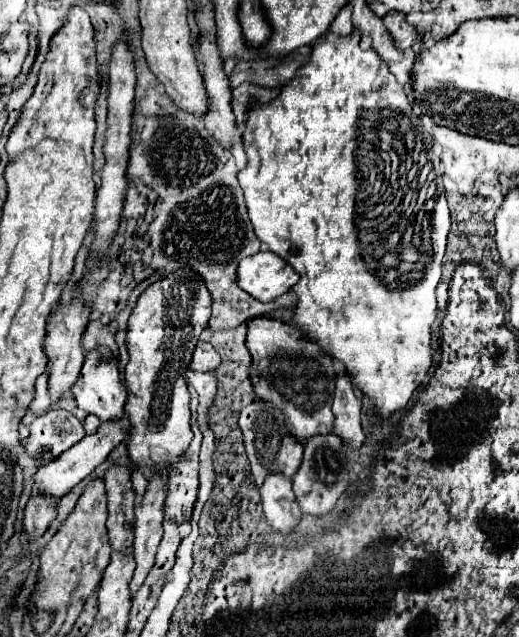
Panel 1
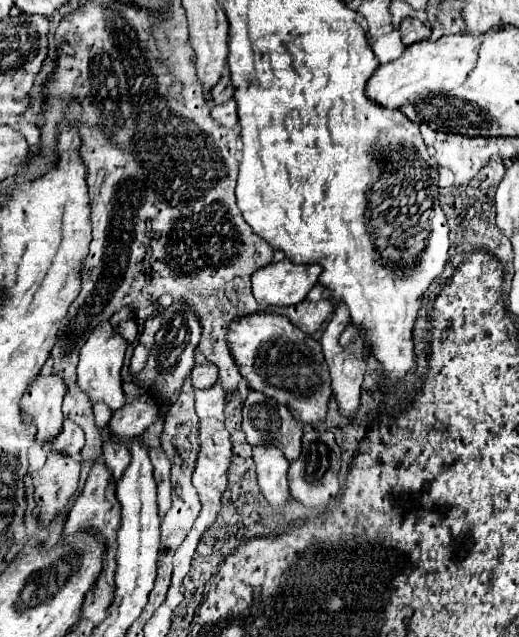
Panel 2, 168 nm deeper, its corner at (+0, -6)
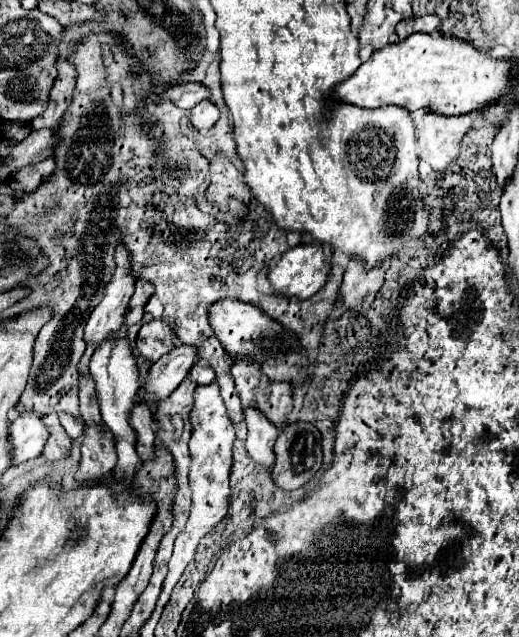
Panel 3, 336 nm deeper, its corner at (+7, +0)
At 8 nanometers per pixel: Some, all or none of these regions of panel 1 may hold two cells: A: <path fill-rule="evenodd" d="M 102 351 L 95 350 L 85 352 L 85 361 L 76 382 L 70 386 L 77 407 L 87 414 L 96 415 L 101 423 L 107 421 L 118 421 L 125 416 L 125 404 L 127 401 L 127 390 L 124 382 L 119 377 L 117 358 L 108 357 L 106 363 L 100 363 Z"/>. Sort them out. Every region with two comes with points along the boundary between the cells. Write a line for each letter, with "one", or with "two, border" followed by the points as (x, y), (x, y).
A: one

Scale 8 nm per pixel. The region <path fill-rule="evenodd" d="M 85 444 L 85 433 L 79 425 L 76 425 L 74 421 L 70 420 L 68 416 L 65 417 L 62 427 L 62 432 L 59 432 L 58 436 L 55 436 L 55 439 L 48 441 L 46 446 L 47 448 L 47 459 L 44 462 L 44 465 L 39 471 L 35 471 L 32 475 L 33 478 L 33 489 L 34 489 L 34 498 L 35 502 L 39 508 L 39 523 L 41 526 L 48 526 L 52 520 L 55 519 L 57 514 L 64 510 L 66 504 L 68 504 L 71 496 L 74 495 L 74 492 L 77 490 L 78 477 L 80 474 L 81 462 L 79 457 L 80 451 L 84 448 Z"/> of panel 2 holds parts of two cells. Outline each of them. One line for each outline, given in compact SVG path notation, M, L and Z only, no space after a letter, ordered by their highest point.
M65 417L62 432L59 432L55 439L48 441L47 450L63 455L71 455L74 458L79 457L80 451L84 448L85 433L79 425Z
M47 450L46 462L39 471L35 471L32 475L34 498L39 508L39 523L41 523L41 526L48 526L57 514L60 515L71 496L74 495L77 490L80 465L81 462L78 458Z

